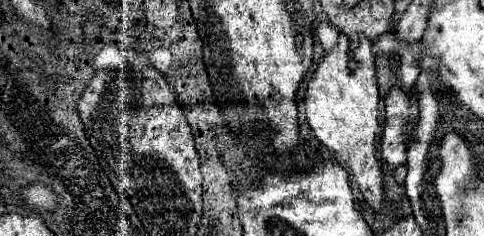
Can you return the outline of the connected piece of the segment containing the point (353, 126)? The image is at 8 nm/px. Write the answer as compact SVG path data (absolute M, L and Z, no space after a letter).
M339 33L339 41L333 49L327 49L319 59L305 95L303 105L307 113L307 123L311 125L315 137L331 151L335 151L345 165L351 169L365 201L381 211L385 199L383 193L383 173L377 159L377 137L379 137L379 85L375 75L375 55L369 51L367 69L361 67L363 59L349 59L351 41L345 33Z

